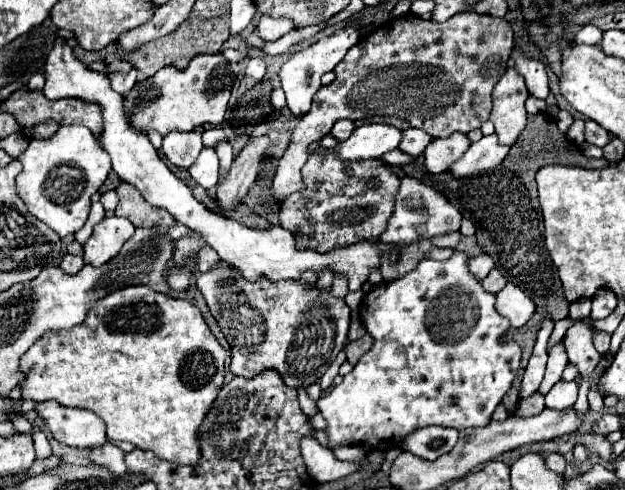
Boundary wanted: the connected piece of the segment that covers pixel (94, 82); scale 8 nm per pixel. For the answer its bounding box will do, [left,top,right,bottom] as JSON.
[43,38,401,290]

